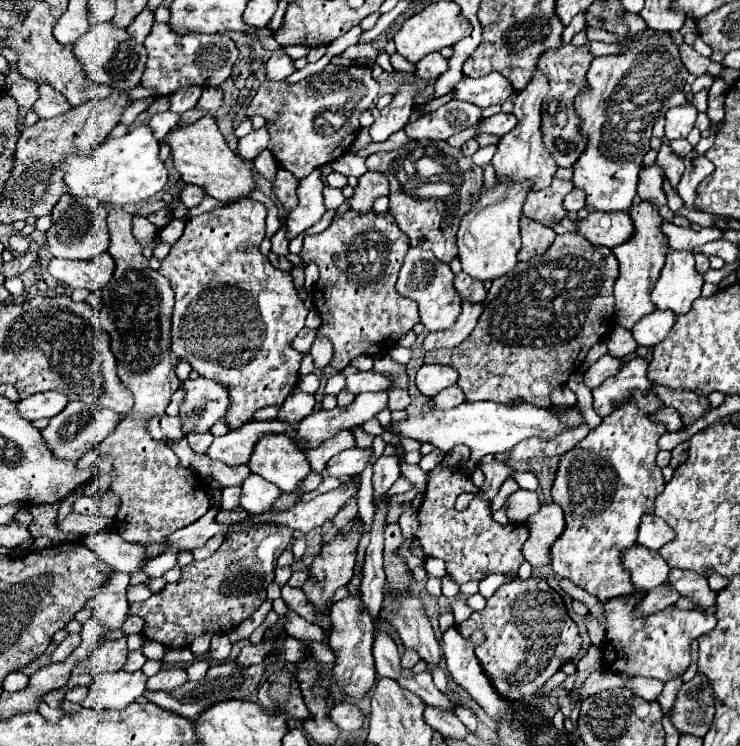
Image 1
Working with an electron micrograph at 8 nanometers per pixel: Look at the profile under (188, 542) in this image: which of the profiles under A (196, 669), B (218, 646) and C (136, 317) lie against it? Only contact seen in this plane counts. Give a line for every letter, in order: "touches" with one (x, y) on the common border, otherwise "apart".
A: apart
B: apart
C: touches (187, 525)

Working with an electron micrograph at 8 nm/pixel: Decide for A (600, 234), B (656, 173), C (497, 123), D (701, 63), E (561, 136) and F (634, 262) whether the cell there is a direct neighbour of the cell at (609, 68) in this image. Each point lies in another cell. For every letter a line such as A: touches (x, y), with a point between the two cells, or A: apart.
A: touches (608, 211)
B: touches (637, 181)
C: apart
D: touches (683, 63)
E: touches (579, 115)
F: touches (632, 204)

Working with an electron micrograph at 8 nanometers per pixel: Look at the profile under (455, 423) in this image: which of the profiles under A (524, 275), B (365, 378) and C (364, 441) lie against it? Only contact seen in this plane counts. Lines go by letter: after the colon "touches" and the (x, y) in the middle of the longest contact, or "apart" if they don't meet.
A: touches (487, 400)
B: apart
C: apart

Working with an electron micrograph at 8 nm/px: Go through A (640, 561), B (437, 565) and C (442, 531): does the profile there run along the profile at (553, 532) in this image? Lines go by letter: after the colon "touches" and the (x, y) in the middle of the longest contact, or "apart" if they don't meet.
A: apart
B: apart
C: touches (525, 541)

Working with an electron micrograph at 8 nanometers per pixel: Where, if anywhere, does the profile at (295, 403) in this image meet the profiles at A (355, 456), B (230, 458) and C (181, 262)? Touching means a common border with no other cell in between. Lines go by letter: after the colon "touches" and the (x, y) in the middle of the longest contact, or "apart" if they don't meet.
A: apart
B: touches (287, 421)
C: touches (287, 395)

